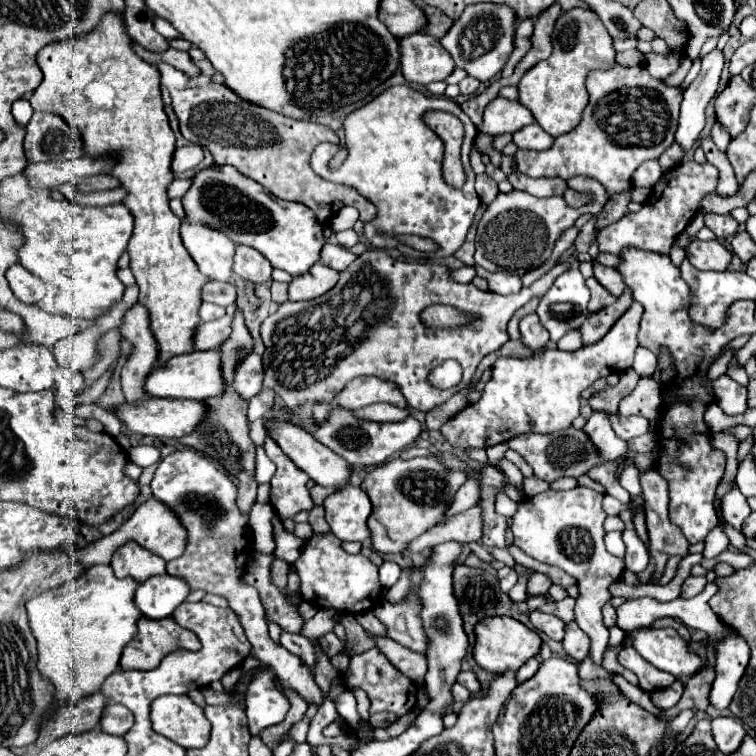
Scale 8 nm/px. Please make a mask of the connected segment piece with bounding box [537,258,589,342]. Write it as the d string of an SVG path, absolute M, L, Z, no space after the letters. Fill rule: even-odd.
M571 260L571 270L559 276L553 288L541 298L537 308L537 316L541 324L551 334L551 342L557 342L571 330L577 330L587 318L587 302L589 290L585 286L585 278L577 268L577 260ZM559 304L559 308L553 308Z

